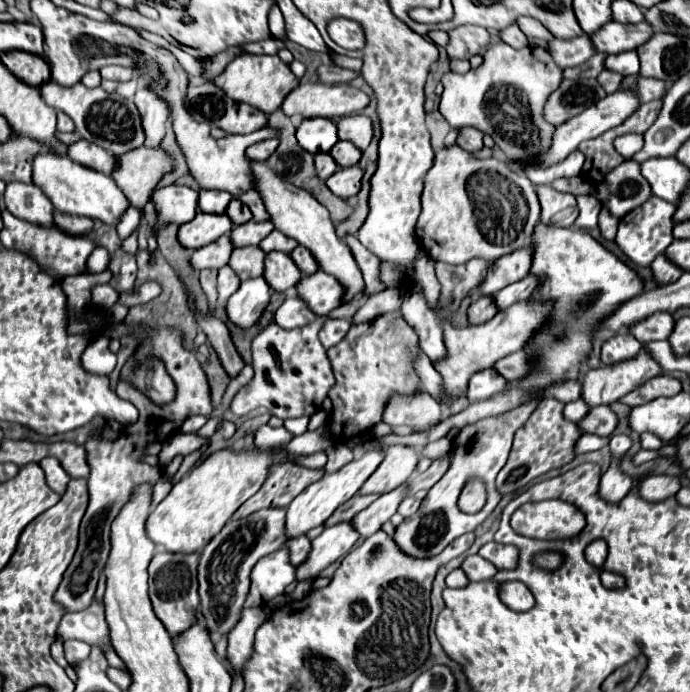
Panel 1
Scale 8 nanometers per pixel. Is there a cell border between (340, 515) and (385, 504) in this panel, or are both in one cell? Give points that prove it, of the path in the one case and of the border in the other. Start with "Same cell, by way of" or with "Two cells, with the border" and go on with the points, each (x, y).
Two cells, with the border (352, 521), (359, 512), (368, 508), (380, 495)

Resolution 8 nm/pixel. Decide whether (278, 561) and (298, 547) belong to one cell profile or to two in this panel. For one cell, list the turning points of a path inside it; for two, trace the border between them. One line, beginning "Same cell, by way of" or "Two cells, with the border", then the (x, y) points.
Two cells, with the border (285, 546), (289, 549), (291, 564), (293, 564), (293, 566), (296, 567)

